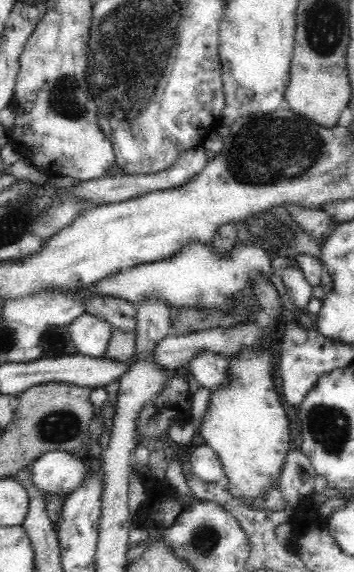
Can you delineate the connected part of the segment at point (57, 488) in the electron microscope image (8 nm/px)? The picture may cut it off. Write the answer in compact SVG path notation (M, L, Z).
M60 450L43 453L27 467L31 485L45 495L63 496L76 491L88 473L82 461Z

